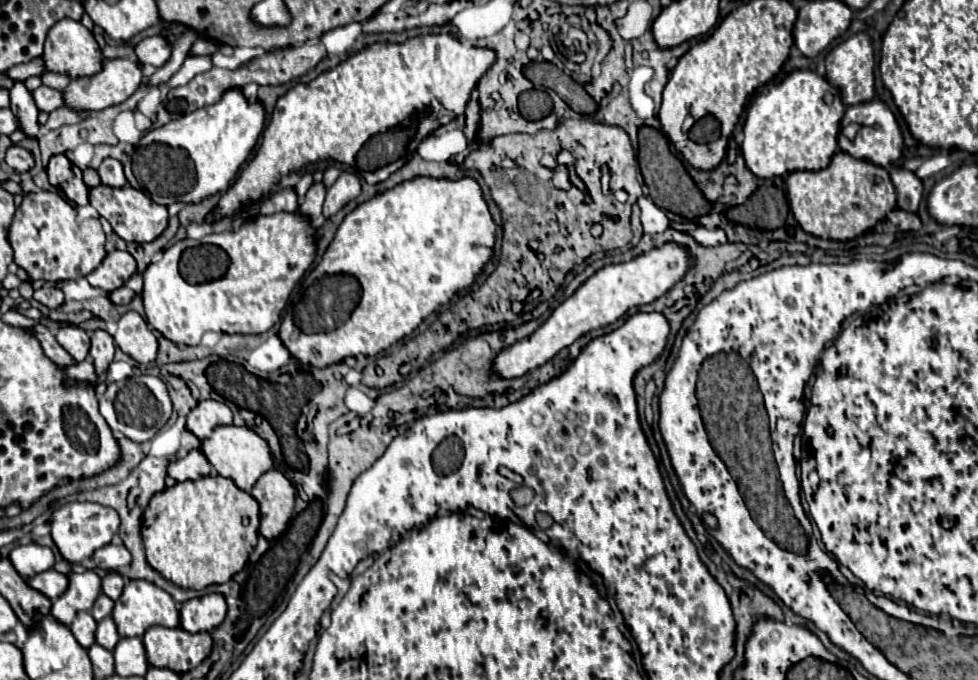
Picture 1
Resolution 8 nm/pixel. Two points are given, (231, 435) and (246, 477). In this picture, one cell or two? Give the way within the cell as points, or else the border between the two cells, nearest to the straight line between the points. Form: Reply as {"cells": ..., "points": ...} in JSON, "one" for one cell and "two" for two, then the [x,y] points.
{"cells":"one","points":[[250,464]]}

